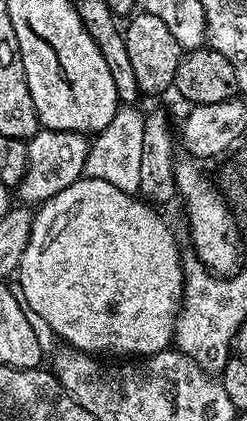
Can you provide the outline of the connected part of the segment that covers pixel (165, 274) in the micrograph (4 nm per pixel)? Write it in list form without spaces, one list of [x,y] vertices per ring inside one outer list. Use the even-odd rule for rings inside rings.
[[[81,177],[70,185],[70,189],[62,189],[54,197],[50,197],[44,203],[39,204],[38,210],[32,217],[30,229],[30,241],[26,245],[26,253],[22,253],[22,261],[18,272],[20,279],[20,291],[24,307],[34,309],[38,317],[43,317],[46,325],[50,325],[53,336],[63,341],[67,346],[87,351],[90,355],[103,356],[103,351],[108,357],[143,357],[153,355],[159,351],[169,350],[174,339],[176,325],[176,312],[180,306],[180,300],[184,294],[184,269],[182,266],[182,251],[176,248],[176,239],[168,228],[168,223],[160,215],[155,215],[153,208],[143,198],[135,194],[128,194],[110,185],[109,181],[87,179]]]

